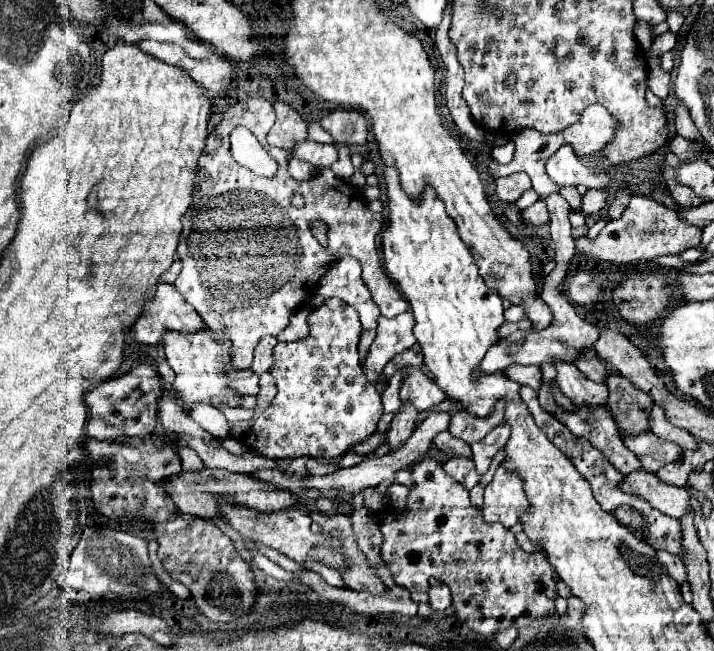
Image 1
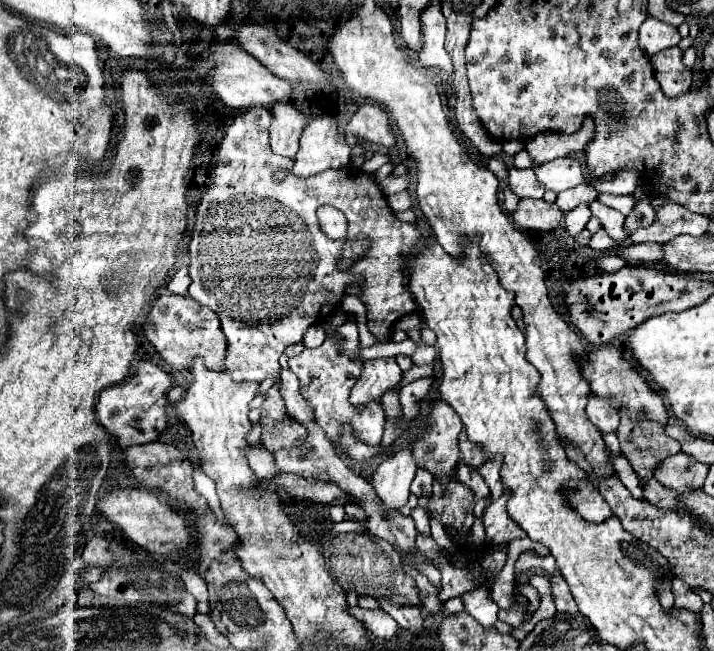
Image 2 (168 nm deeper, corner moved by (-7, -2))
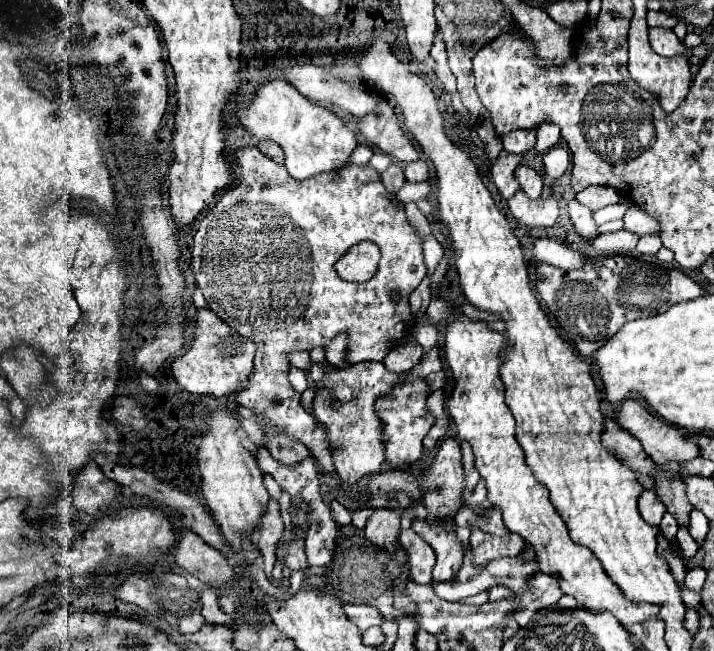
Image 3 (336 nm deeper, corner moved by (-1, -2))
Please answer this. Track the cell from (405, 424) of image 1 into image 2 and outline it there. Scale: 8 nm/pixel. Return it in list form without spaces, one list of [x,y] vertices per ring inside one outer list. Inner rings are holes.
[[[400,450],[390,458],[384,458],[372,476],[372,486],[386,510],[398,510],[410,496],[410,484],[418,466],[414,464],[412,450]]]

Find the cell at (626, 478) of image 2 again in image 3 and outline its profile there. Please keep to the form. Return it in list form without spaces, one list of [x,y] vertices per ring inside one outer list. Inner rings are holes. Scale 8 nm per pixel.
[[[646,490],[646,492],[640,496],[640,500],[638,500],[638,508],[640,508],[642,518],[644,518],[646,522],[654,524],[654,526],[660,524],[662,516],[664,516],[664,512],[666,512],[662,500],[660,500],[652,490]]]

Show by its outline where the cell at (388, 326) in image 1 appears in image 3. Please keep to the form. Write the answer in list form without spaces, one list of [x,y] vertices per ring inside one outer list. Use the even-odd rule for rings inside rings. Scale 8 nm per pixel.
[[[436,345],[414,368],[403,374],[394,374],[394,372],[386,370],[386,366],[382,362],[360,362],[360,364],[352,364],[348,368],[332,370],[320,380],[320,392],[316,390],[316,396],[314,396],[314,414],[322,424],[328,426],[328,440],[332,440],[332,444],[336,448],[334,450],[334,464],[336,464],[336,472],[342,480],[336,500],[344,508],[348,508],[350,514],[364,508],[370,498],[368,490],[354,490],[352,486],[362,476],[380,472],[382,462],[384,462],[384,444],[380,442],[382,424],[376,418],[374,402],[382,394],[390,392],[390,388],[396,382],[400,382],[403,375],[428,376],[440,370],[442,370],[442,360],[440,360],[439,348]]]

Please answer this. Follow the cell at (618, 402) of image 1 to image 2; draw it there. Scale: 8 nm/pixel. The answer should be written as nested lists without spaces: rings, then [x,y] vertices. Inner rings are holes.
[[[626,408],[620,410],[618,440],[622,454],[644,480],[652,478],[658,462],[680,452],[680,444],[664,432],[662,424],[650,420],[630,420],[630,412]]]

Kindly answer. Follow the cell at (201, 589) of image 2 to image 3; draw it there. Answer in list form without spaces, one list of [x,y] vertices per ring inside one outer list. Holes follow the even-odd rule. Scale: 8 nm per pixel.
[[[208,588],[208,590],[202,592],[202,616],[206,618],[208,624],[224,624],[224,626],[234,624],[232,616],[228,616],[228,614],[224,614],[224,612],[220,610],[220,606],[218,606],[218,596],[214,594],[212,588]]]

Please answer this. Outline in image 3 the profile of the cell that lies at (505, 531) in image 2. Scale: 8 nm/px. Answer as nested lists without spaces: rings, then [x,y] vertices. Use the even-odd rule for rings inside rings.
[[[472,528],[470,546],[472,546],[472,564],[486,566],[488,562],[498,560],[498,558],[516,556],[522,550],[524,540],[518,534],[492,536],[492,534],[482,532],[480,528]]]

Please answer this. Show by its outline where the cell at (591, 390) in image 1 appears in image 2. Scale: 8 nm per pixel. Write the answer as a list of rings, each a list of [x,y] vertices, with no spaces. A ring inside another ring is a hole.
[[[590,394],[586,404],[586,414],[592,420],[592,424],[598,426],[600,432],[616,432],[618,428],[618,410],[610,404],[610,400],[602,400],[602,396]]]

